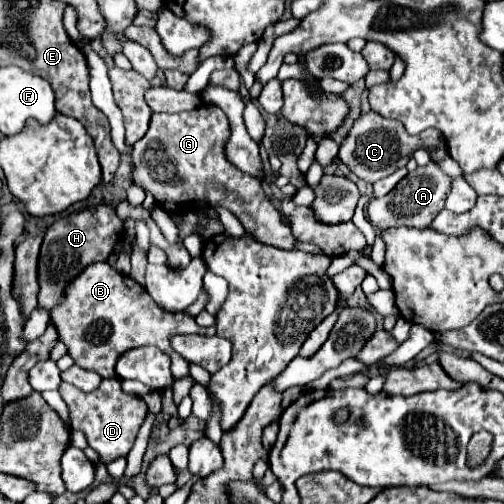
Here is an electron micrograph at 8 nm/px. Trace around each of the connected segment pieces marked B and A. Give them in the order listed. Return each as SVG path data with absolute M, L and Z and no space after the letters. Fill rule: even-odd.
M94 262L94 264L90 264L90 266L86 266L68 286L66 286L66 290L64 290L64 296L62 296L62 300L52 308L52 326L56 328L56 332L58 332L58 338L60 338L60 342L64 342L66 344L66 348L68 348L68 354L74 358L74 362L80 366L80 368L84 368L84 370L92 370L92 372L96 372L96 374L100 374L102 378L116 378L116 372L114 372L114 366L116 366L116 362L118 362L118 358L126 352L126 350L132 350L132 348L138 348L141 346L148 346L148 344L152 344L152 346L158 347L161 351L168 354L170 358L172 358L172 375L174 381L180 378L186 378L186 376L190 376L190 370L188 370L188 362L180 355L176 354L173 351L170 345L170 339L172 336L176 336L176 334L202 334L206 336L214 336L216 335L216 327L215 325L203 328L198 326L196 322L194 322L194 318L192 316L188 316L188 314L184 314L184 312L166 312L166 310L162 310L162 308L158 308L158 304L150 298L150 294L138 284L138 282L134 282L132 278L128 278L128 276L122 276L120 272L116 272L116 270L112 270L112 266L108 266L106 262Z
M430 162L426 166L418 166L410 174L404 176L400 186L392 190L392 194L386 194L384 198L374 198L368 206L370 222L372 226L386 230L392 226L414 226L414 228L428 228L428 222L444 208L446 196L450 192L452 178L442 172L442 168L436 162Z

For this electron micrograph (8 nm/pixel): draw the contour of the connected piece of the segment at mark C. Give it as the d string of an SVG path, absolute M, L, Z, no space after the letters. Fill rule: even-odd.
M368 112L368 114L362 114L350 128L346 140L342 142L340 150L338 150L338 160L350 168L352 172L358 174L358 178L374 184L378 182L380 178L386 178L390 176L394 170L398 168L404 168L406 162L410 160L412 152L418 150L418 148L434 148L434 146L442 146L442 134L434 128L430 130L424 130L422 134L418 136L410 136L404 126L400 126L400 122L396 120L388 120L376 112ZM382 130L382 132L378 132Z

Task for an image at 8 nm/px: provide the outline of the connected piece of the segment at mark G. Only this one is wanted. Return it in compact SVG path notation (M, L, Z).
M202 104L190 112L180 114L152 114L150 128L144 138L132 146L136 164L134 182L154 194L158 206L172 214L186 214L190 210L206 210L222 206L230 210L246 230L256 230L258 242L290 250L294 246L292 232L282 224L278 210L266 198L262 184L232 166L226 158L226 142L230 138L228 116L210 104Z

